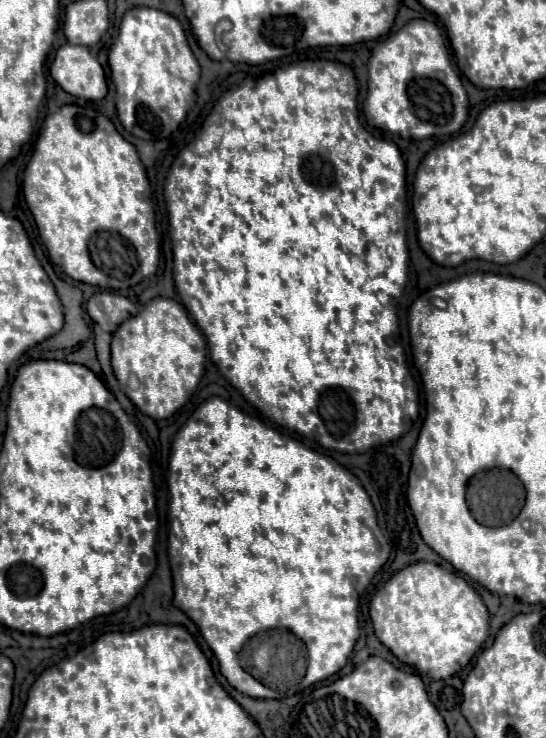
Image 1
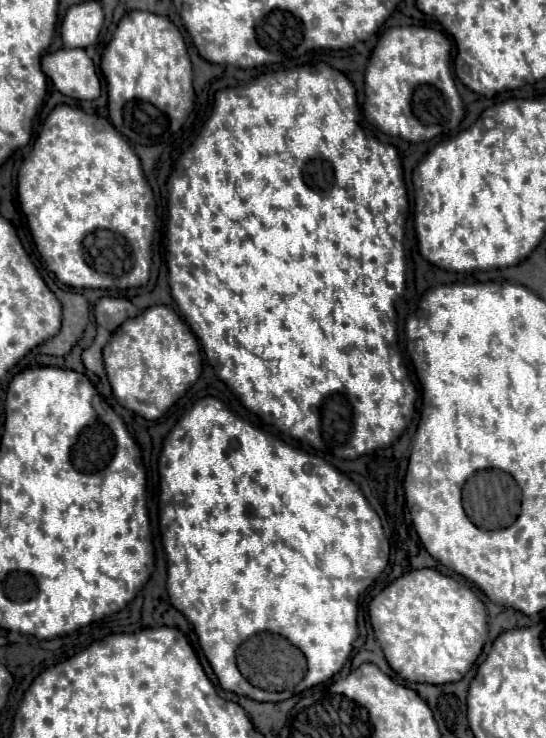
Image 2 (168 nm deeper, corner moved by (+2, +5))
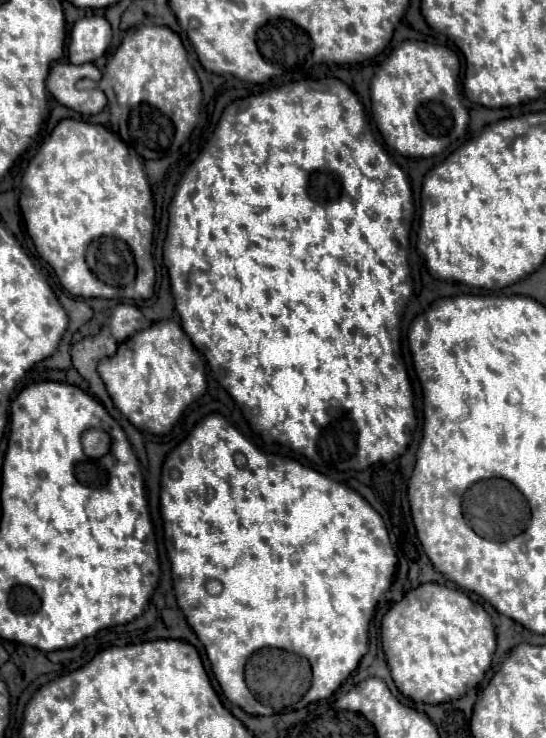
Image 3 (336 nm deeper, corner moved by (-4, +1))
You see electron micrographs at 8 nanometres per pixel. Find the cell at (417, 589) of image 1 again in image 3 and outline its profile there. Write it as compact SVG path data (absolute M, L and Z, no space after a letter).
M426 583L394 603L382 619L380 635L398 691L422 703L446 703L476 687L496 649L494 623L484 607L438 583Z

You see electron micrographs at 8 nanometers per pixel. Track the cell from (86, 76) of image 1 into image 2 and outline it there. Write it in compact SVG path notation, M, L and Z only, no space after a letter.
M60 49L42 57L42 71L66 97L90 101L100 95L100 79L84 49Z

